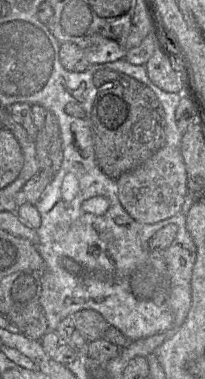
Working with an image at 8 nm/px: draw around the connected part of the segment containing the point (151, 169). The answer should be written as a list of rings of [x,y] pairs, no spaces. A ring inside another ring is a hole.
[[[164,145],[152,157],[137,168],[122,174],[118,180],[118,196],[125,211],[136,221],[154,224],[181,212],[188,192],[187,171],[179,147]]]

